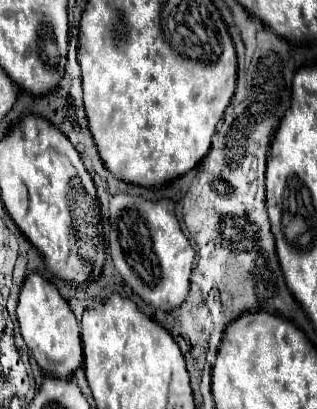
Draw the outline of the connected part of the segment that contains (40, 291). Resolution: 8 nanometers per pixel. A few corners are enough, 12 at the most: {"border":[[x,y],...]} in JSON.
{"border":[[30,273],[18,325],[40,369],[70,377],[80,325],[54,283]]}

